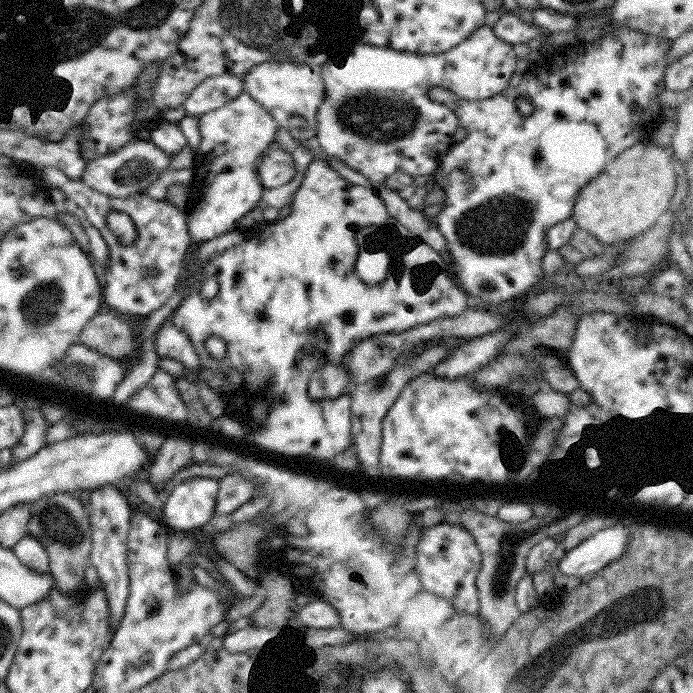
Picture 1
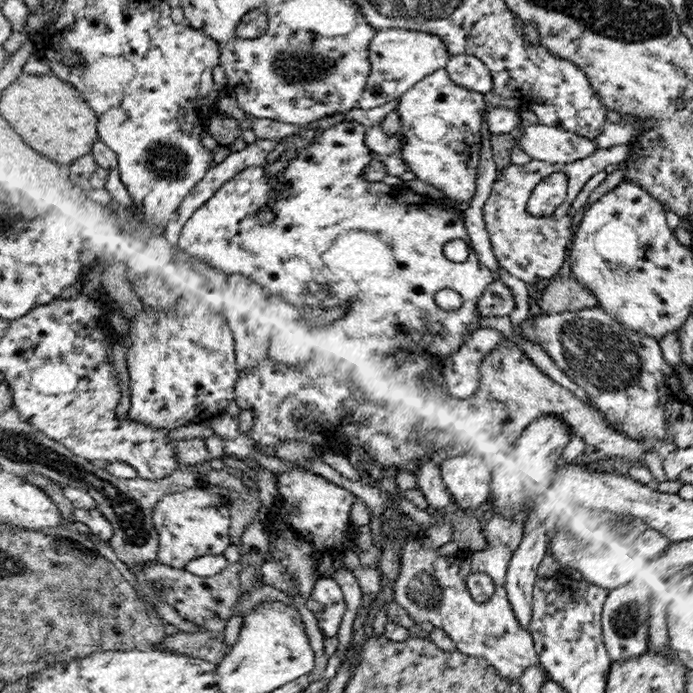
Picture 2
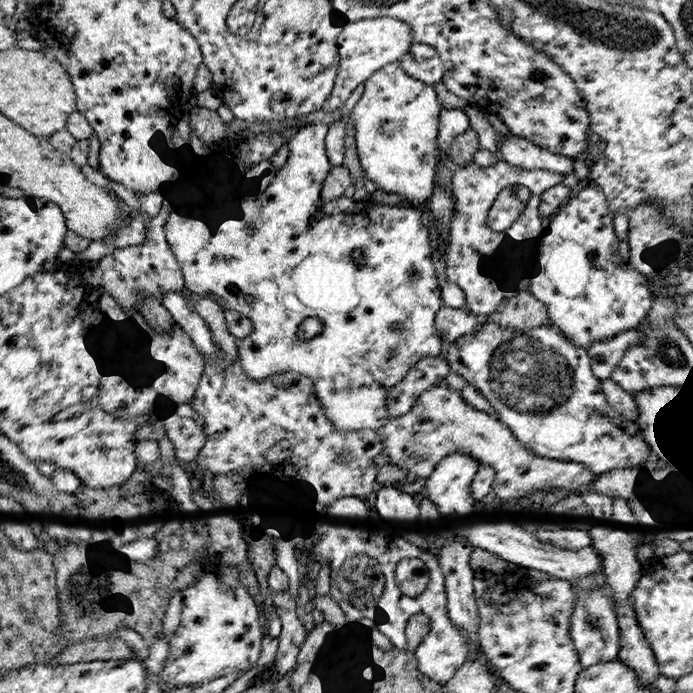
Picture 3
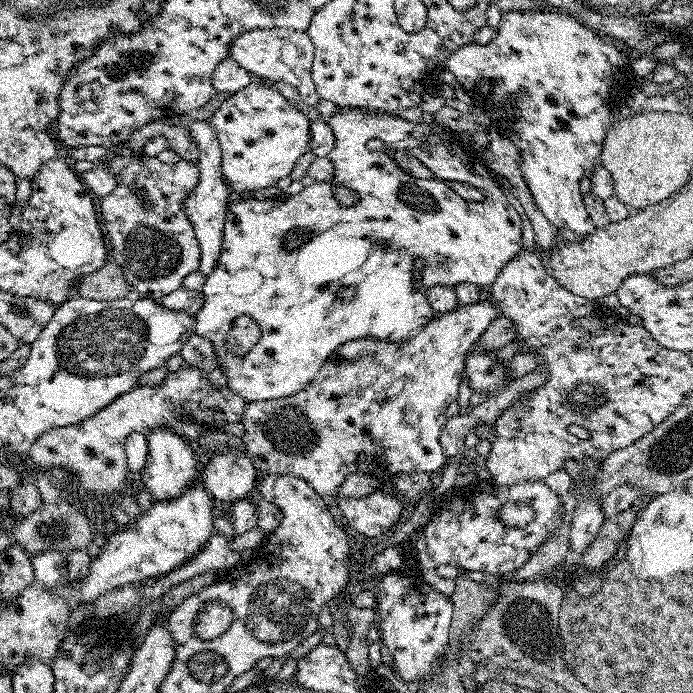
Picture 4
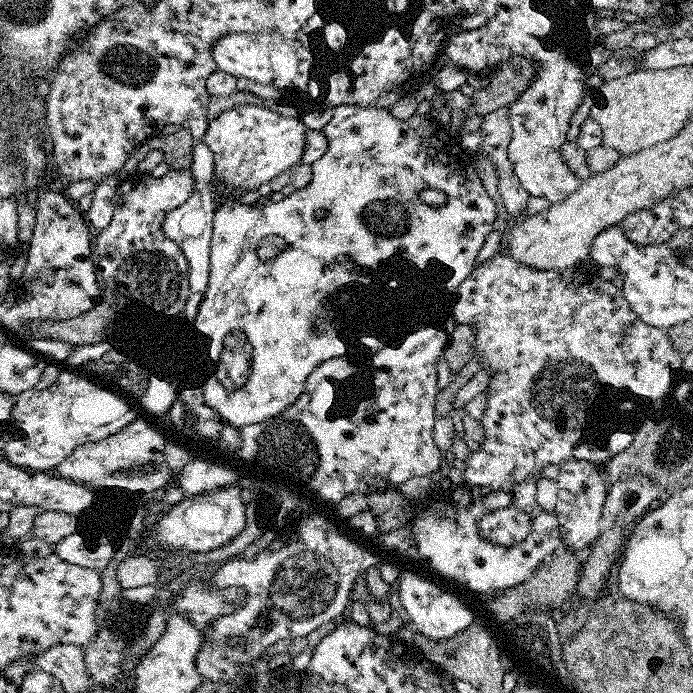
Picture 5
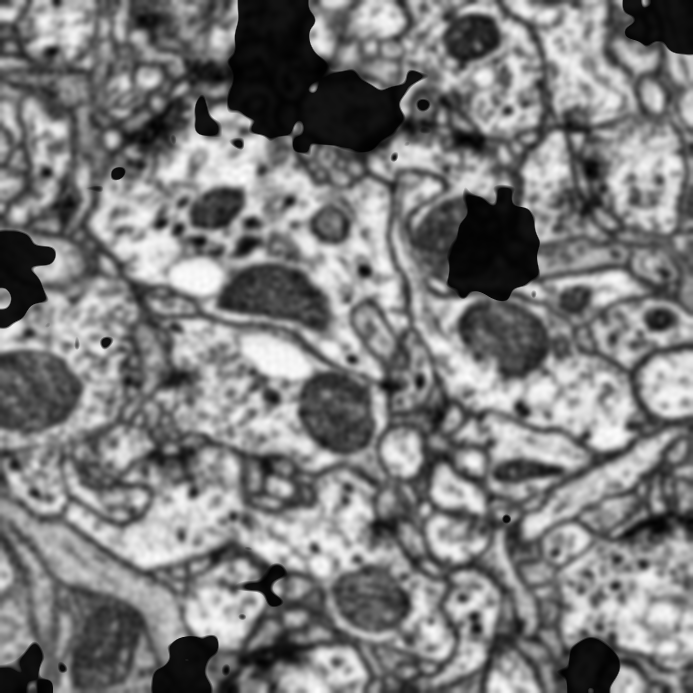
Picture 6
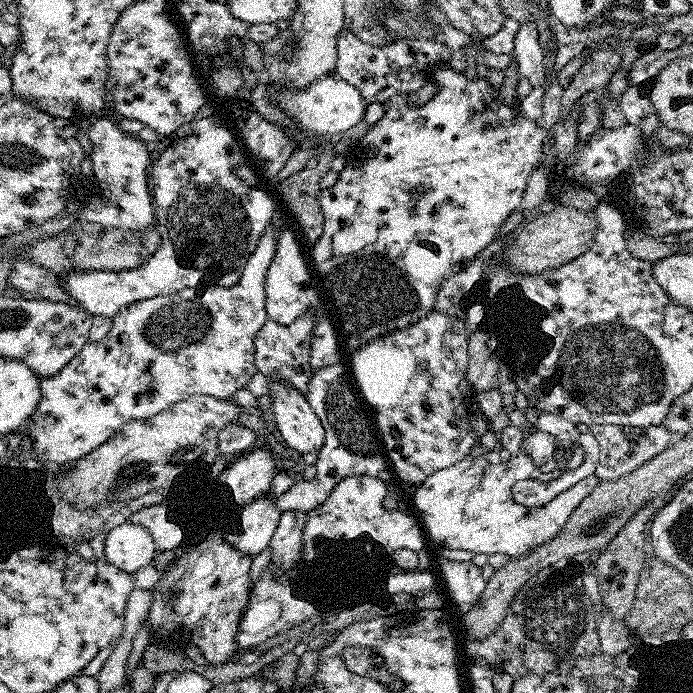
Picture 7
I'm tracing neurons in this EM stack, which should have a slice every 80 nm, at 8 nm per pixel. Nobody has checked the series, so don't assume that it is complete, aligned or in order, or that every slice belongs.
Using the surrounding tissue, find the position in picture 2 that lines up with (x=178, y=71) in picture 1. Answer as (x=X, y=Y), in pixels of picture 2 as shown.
(x=503, y=49)

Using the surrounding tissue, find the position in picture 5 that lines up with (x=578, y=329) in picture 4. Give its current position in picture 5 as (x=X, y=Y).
(x=553, y=308)

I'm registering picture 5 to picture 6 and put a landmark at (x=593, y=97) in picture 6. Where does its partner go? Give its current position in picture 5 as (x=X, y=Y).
(x=2, y=158)

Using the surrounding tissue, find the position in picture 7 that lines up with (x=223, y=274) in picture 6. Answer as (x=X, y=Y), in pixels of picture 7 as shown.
(x=406, y=260)

